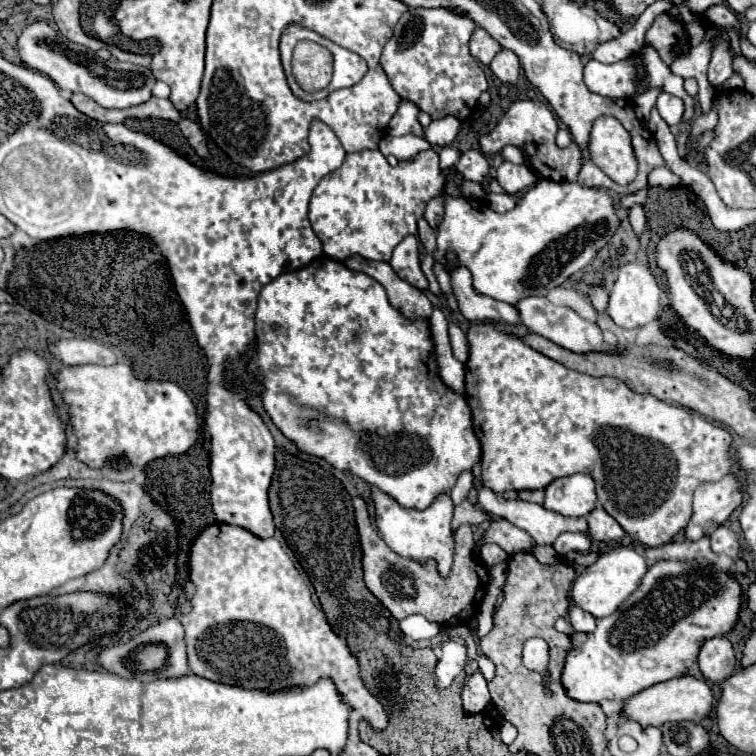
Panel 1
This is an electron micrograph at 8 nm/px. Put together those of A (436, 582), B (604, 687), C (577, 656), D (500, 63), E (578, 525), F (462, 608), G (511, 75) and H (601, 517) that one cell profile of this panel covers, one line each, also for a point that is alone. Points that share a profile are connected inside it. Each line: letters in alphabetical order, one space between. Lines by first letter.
A F
B C
D G
E
H

